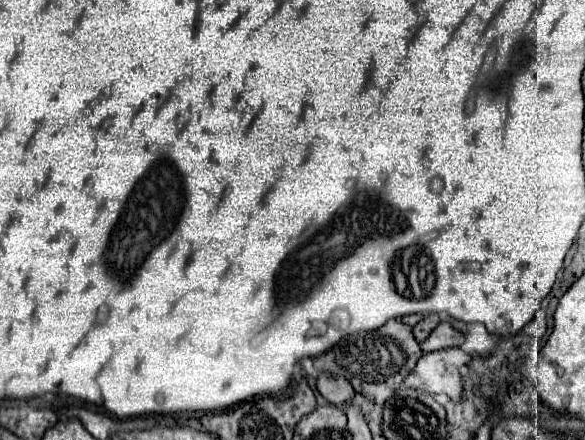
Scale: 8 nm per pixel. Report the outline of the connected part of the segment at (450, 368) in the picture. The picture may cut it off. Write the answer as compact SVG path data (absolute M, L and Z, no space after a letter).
M443 348L423 354L405 378L405 386L423 388L433 394L447 394L451 400L461 398L461 374L459 368L471 360L461 348Z

